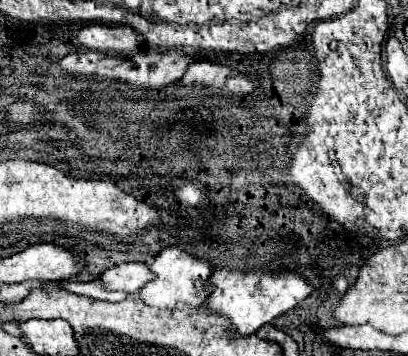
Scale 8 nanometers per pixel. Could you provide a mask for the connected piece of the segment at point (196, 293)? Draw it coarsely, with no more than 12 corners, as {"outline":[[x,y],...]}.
{"outline":[[176,246],[150,270],[138,296],[154,308],[202,304],[212,266]]}

